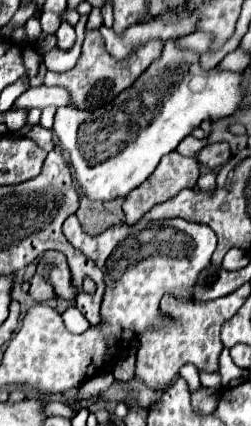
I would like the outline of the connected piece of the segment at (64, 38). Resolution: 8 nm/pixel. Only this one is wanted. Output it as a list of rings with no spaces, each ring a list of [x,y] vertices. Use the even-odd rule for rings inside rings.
[[[64,22],[64,24],[58,28],[56,38],[58,38],[56,46],[58,46],[60,50],[70,50],[70,48],[74,46],[74,42],[76,42],[76,32],[74,32],[74,28],[72,28],[70,24]]]

